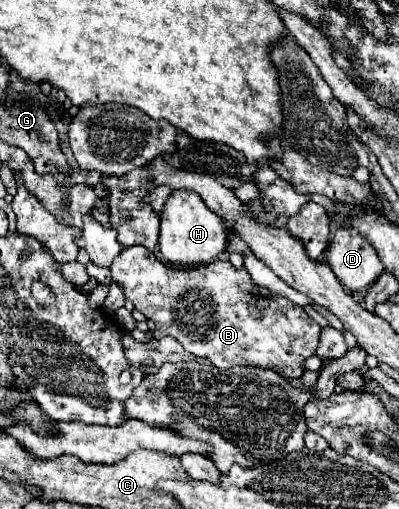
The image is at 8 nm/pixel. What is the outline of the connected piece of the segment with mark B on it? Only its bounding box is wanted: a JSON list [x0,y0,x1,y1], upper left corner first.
[111,246,321,378]

